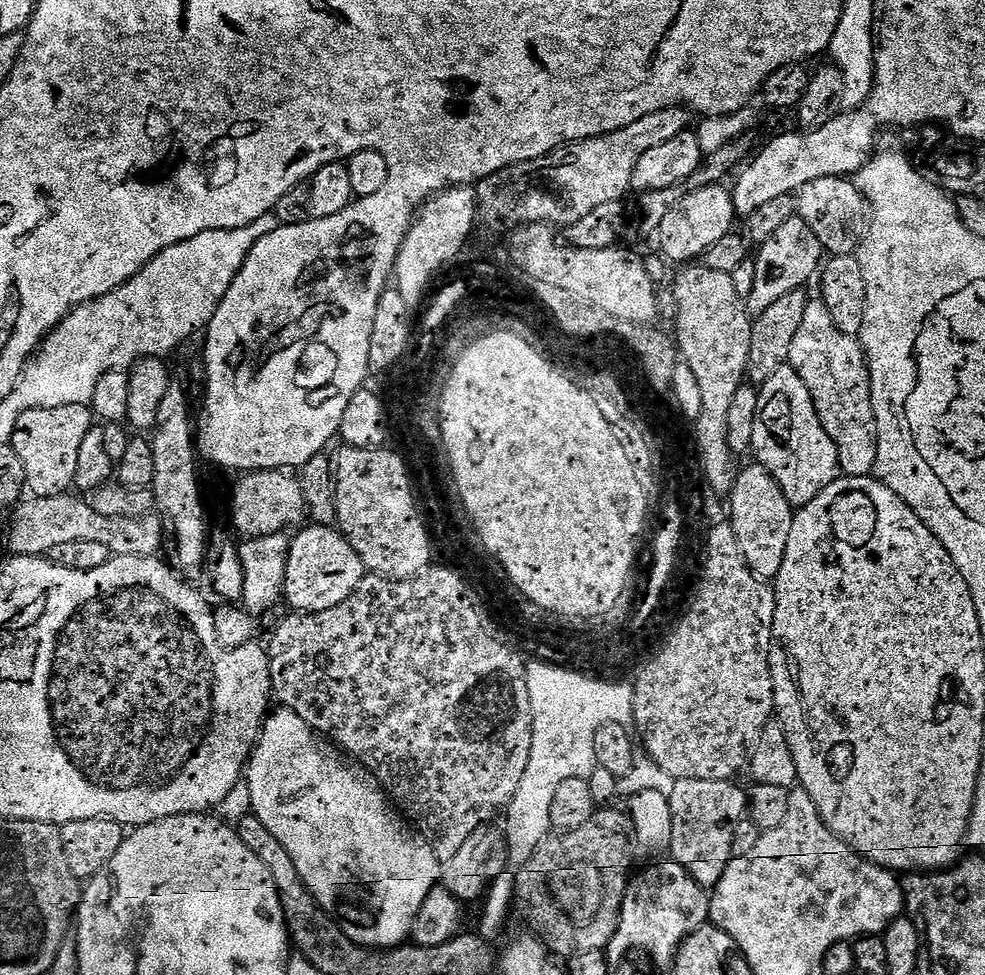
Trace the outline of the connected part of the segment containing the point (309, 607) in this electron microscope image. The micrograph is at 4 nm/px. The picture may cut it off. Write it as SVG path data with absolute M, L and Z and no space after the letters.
M335 527L304 528L293 538L284 560L284 596L297 613L321 612L350 598L365 576L364 564Z

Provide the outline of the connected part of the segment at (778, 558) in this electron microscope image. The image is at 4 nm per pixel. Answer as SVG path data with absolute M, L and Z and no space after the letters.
M741 467L733 484L730 525L750 571L759 580L772 582L775 581L778 570L782 570L782 558L786 558L786 541L790 539L794 505L786 499L784 492L776 484L776 479L765 468L751 467Z

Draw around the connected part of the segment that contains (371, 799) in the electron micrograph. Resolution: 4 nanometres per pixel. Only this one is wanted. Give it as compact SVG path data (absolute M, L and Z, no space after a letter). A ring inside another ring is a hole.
M283 706L267 713L262 727L258 732L260 741L256 744L256 749L251 749L249 760L246 764L246 784L248 780L248 800L252 803L250 808L251 815L259 818L260 823L282 842L282 850L290 854L290 862L298 866L300 883L305 888L309 897L313 896L322 911L328 916L345 916L347 922L352 925L350 935L354 943L359 944L361 948L369 950L387 950L398 948L412 935L412 926L415 922L422 904L424 904L427 895L436 887L442 876L442 861L436 857L434 850L425 842L423 836L417 834L397 813L393 805L386 799L385 793L379 787L371 783L363 784L342 761L336 760L330 753L324 750L325 741L312 731L298 714L294 714L289 708Z

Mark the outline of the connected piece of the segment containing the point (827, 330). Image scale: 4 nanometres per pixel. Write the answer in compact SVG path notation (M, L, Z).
M809 299L788 362L791 367L795 367L806 386L823 429L838 450L841 473L845 476L864 477L871 475L876 465L875 435L863 422L871 407L872 391L864 349L859 339L852 337L851 340L844 332L847 331L835 326L823 300Z

